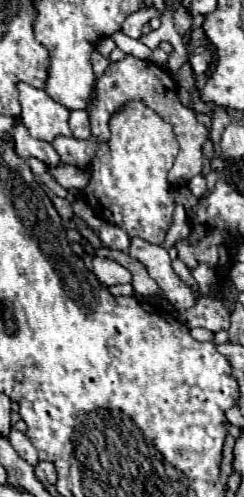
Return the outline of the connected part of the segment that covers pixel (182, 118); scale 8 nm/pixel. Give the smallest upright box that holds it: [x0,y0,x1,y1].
[88,55,210,187]

